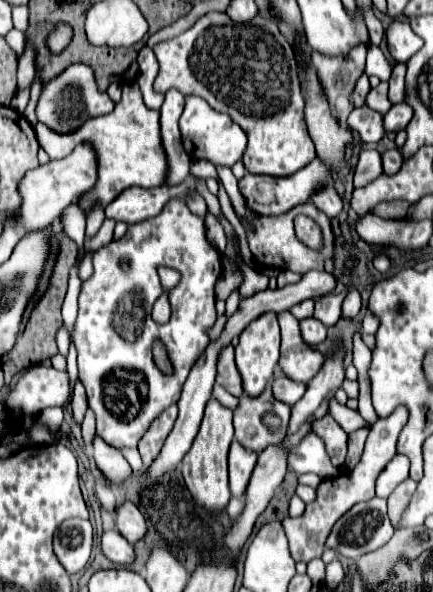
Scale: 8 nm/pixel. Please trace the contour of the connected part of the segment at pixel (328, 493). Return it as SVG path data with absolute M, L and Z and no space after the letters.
M398 406L386 418L378 418L372 424L372 430L370 430L366 446L364 446L364 454L362 454L360 462L356 464L356 468L352 468L348 472L342 472L336 478L322 480L316 488L316 498L310 504L306 504L304 514L298 516L298 518L288 516L288 518L282 520L282 528L286 532L286 538L288 538L288 544L290 544L290 554L296 562L308 562L312 558L320 558L322 552L324 552L324 540L328 538L334 522L342 514L346 514L354 504L370 500L374 496L376 478L380 476L384 466L398 454L396 452L396 442L398 442L398 434L402 432L406 422L408 422L408 410L404 406Z

